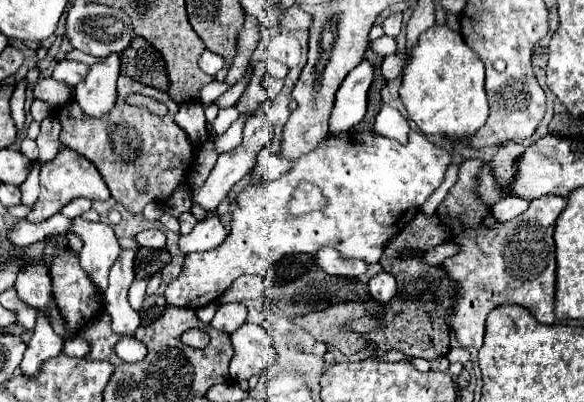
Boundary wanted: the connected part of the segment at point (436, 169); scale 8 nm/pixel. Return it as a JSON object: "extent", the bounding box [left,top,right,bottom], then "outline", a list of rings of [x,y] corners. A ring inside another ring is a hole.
{"extent":[163,132,449,310],"outline":[[[363,132],[353,136],[331,134],[313,152],[303,154],[303,158],[295,160],[289,174],[259,186],[249,186],[245,192],[241,192],[237,198],[237,210],[231,214],[231,234],[225,238],[223,244],[209,252],[189,254],[185,258],[183,272],[167,286],[163,296],[173,306],[185,306],[195,310],[217,300],[233,284],[237,276],[265,276],[269,266],[281,260],[283,256],[317,254],[317,250],[323,246],[331,246],[347,258],[363,258],[367,262],[377,262],[383,254],[385,244],[403,230],[403,226],[421,210],[421,204],[429,198],[429,194],[433,194],[433,190],[441,186],[449,162],[449,152],[441,146],[431,144],[421,132],[409,132],[407,144],[383,138],[375,132]],[[301,180],[307,180],[321,188],[323,196],[327,198],[327,208],[291,218],[287,214],[287,202],[291,198],[293,188]]]}

